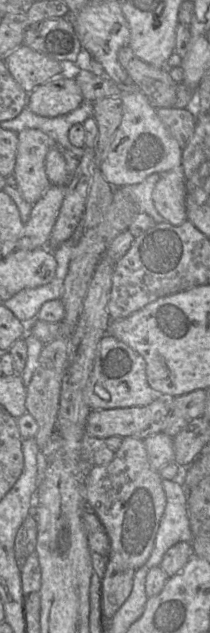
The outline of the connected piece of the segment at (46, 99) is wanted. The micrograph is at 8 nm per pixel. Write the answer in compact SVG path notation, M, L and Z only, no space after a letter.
M69 72L34 88L26 107L39 116L57 117L73 111L82 101L81 89Z

